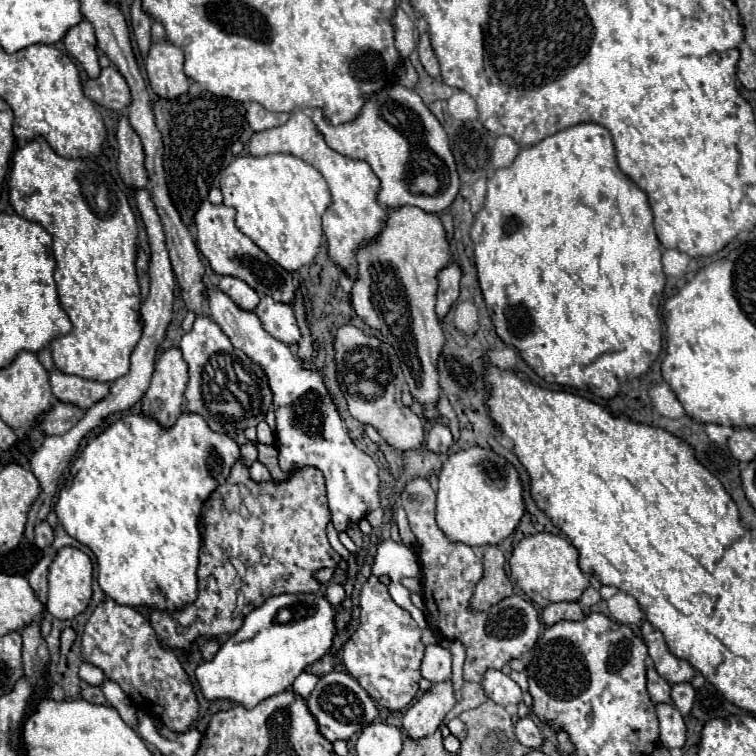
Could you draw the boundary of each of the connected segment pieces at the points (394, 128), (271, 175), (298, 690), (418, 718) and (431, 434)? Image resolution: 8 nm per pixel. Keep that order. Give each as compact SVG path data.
M398 83L384 87L366 101L360 117L346 125L328 125L320 109L314 109L312 121L330 149L344 157L370 163L382 183L378 193L380 205L388 209L414 205L426 213L440 215L454 203L460 189L460 177L456 173L446 131L416 91Z
M294 155L236 157L220 177L224 203L236 209L236 227L286 271L310 265L322 243L322 215L332 205L324 177Z
M304 671L304 673L300 673L300 675L296 677L296 681L292 683L292 691L294 691L296 695L300 695L302 699L306 699L306 697L314 691L316 683L318 683L318 677Z
M452 683L432 685L420 699L416 699L402 717L402 729L406 737L418 741L432 735L442 723L444 715L454 707Z
M434 423L426 435L426 447L434 453L446 453L452 443L454 443L454 437L452 437L450 429L442 423Z

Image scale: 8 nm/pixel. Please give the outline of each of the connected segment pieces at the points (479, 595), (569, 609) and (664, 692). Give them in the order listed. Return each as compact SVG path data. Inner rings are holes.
M484 547L484 575L474 589L472 607L488 611L492 605L512 595L512 583L504 571L504 555L498 547Z
M550 603L544 609L542 619L550 627L558 621L580 621L584 619L584 613L580 609L580 603Z
M652 663L648 665L648 693L654 703L670 703L670 683L656 673Z

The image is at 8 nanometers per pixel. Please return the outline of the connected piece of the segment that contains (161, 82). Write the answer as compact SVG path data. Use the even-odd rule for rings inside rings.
M162 39L150 45L146 57L146 73L150 85L160 97L178 97L188 91L190 81L182 69L184 53L180 47Z

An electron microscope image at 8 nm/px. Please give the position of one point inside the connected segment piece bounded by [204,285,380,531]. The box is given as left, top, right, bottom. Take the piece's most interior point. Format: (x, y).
(309, 431)

